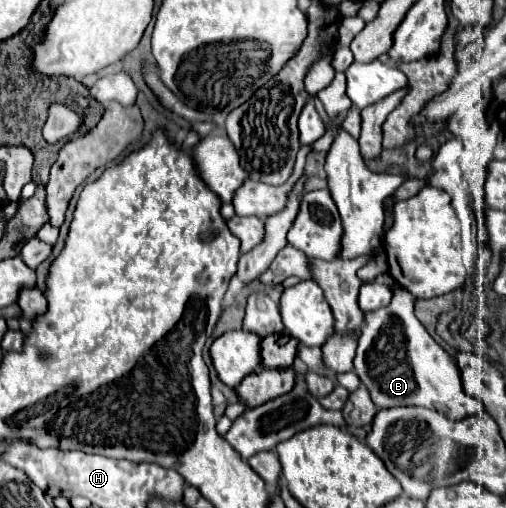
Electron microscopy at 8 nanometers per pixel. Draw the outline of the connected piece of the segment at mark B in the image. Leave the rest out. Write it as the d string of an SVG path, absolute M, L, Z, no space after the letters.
M389 309L367 313L353 365L379 409L425 407L451 421L459 421L484 410L479 399L463 391L453 357L433 341L415 313L393 313Z

